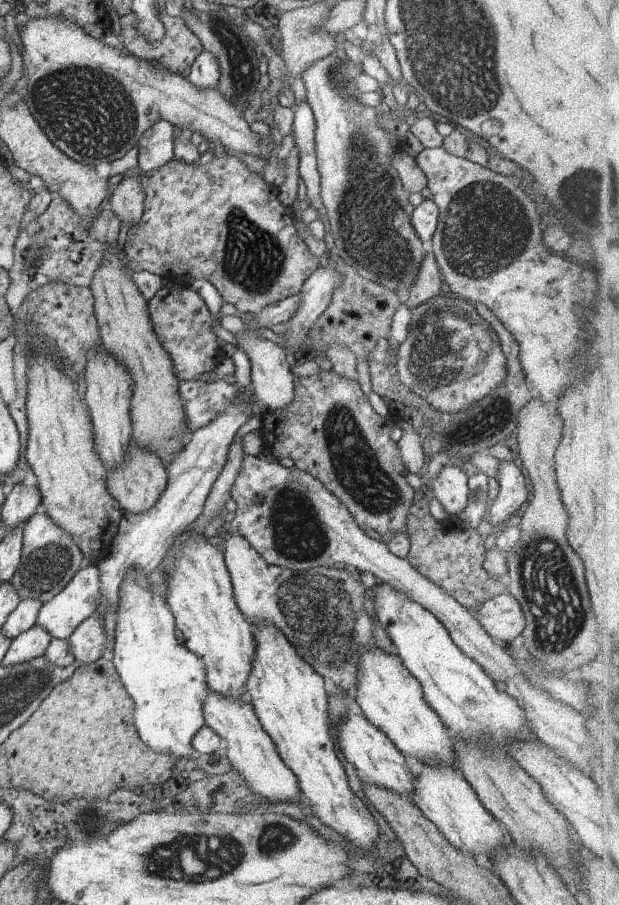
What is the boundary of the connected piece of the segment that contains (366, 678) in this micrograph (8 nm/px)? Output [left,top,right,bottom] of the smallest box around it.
[356,646,455,767]

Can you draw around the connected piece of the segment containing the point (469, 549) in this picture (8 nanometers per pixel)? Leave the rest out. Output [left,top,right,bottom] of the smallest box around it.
[406,510,507,613]

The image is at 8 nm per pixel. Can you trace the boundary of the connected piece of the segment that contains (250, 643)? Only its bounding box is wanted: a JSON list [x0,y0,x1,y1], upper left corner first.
[160,527,256,702]

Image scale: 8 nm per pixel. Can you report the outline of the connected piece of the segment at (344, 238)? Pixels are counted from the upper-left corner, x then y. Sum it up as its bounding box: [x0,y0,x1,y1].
[301,53,428,293]

